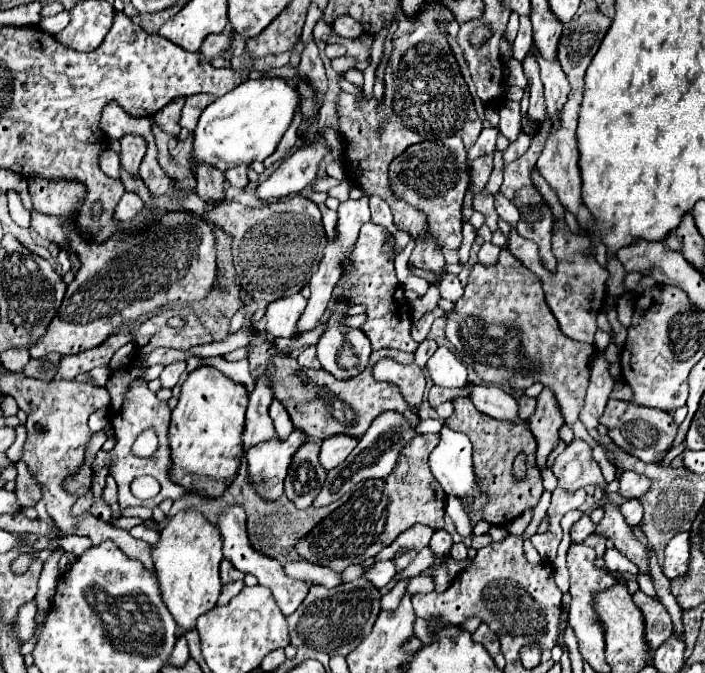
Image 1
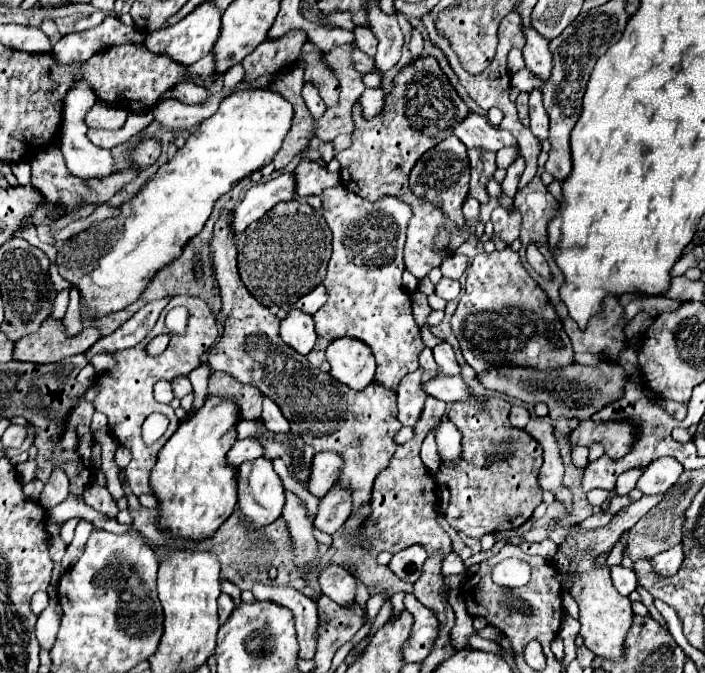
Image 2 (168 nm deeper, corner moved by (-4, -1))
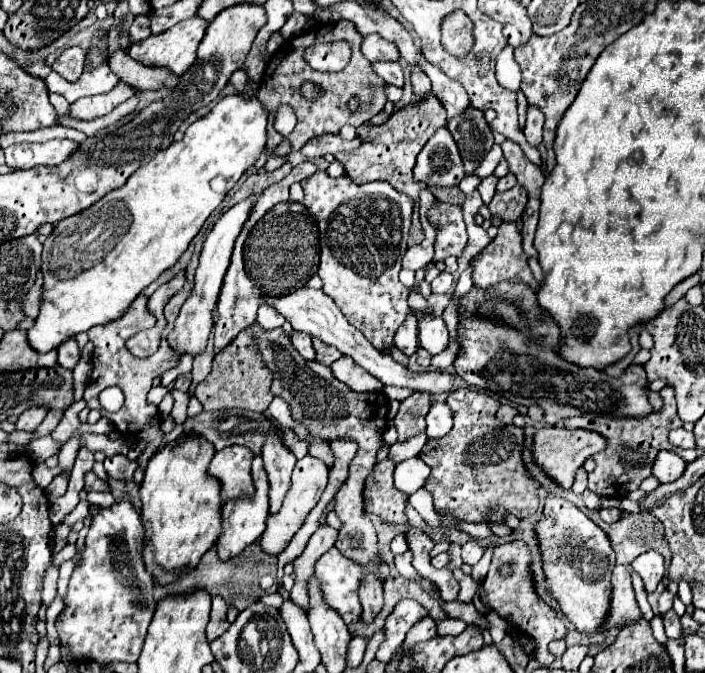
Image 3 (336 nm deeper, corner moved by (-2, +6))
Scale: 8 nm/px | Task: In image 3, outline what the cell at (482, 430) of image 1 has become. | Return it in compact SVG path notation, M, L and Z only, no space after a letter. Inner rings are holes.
M456 389L456 391L448 393L446 403L452 409L452 415L454 415L452 431L438 441L428 441L424 445L424 449L420 451L422 461L428 467L432 467L432 485L428 481L426 489L432 491L432 495L434 495L434 507L438 511L452 513L458 519L468 521L468 523L486 523L494 507L514 509L514 515L518 519L534 515L536 509L538 509L540 483L528 473L524 459L522 459L524 429L516 427L516 425L498 423L496 411L498 411L500 403L486 393L478 393L478 391L472 391L472 389Z

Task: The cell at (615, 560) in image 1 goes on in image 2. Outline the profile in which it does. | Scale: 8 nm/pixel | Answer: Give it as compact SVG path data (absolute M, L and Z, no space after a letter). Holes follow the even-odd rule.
M612 566L610 572L612 572L612 582L614 582L616 590L622 596L630 596L636 590L636 574L634 574L634 570L628 570L624 566Z

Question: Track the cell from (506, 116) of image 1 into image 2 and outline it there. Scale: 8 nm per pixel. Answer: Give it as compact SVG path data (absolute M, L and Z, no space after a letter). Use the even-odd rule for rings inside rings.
M502 148L502 150L498 150L496 152L496 166L498 168L508 168L512 164L512 158L514 158L512 152L516 152L516 150L514 148Z

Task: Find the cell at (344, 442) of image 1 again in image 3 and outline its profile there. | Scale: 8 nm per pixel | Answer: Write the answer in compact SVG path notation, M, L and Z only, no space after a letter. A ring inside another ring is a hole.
M306 455L304 459L300 459L292 471L292 487L290 487L290 493L286 495L286 501L282 505L282 509L278 511L278 515L270 515L268 517L268 523L266 523L266 531L262 533L262 549L266 553L272 553L272 555L278 555L286 545L288 541L292 539L292 535L302 527L306 515L310 513L310 509L318 503L322 491L326 489L326 483L328 483L328 467L324 465L324 461L312 457L312 455Z

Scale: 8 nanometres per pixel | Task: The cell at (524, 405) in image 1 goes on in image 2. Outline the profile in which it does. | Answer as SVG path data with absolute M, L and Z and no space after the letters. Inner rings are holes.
M512 406L512 410L510 410L510 424L512 424L512 426L524 428L524 426L528 424L528 420L530 420L530 414L528 414L526 408L522 408L522 406Z

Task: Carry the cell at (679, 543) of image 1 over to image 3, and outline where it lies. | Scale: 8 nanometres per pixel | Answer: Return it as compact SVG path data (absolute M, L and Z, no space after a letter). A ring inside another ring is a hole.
M646 551L632 561L634 571L642 577L644 589L654 591L664 577L664 557L656 551Z

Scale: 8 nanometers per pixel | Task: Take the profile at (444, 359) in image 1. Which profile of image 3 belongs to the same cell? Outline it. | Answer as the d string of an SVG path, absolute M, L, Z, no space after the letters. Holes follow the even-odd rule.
M420 315L420 345L428 349L432 355L442 353L448 347L448 329L442 317L436 315Z

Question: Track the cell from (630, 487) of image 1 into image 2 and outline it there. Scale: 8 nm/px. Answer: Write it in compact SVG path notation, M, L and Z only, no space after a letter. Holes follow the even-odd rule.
M660 458L660 460L654 460L644 470L636 486L642 494L660 494L670 490L678 482L682 472L684 472L684 466L676 458Z

